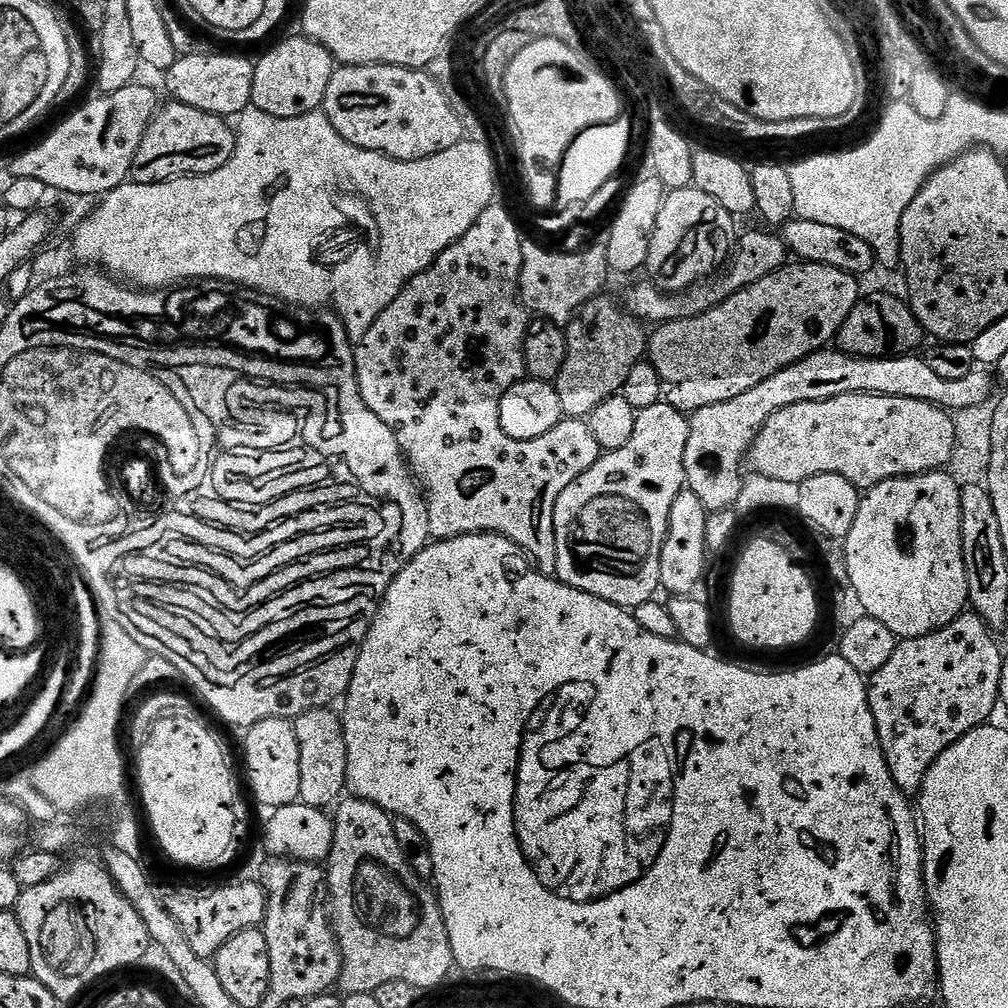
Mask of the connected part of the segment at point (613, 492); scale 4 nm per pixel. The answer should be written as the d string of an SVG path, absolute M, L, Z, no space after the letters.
M661 402L650 406L646 410L637 412L636 421L634 422L634 438L630 438L630 442L626 442L626 446L622 446L622 450L601 454L598 462L594 462L594 466L590 466L590 470L586 470L586 474L574 478L574 482L570 482L570 486L566 486L566 490L562 490L562 494L554 506L554 534L556 535L555 579L562 581L563 584L570 586L574 590L594 594L594 598L602 598L606 602L625 610L635 610L638 606L642 606L642 602L653 599L661 591L660 563L662 562L662 546L668 537L670 509L674 506L674 498L678 498L678 494L686 486L688 474L684 465L686 462L686 442L690 438L688 421L689 417L685 413L680 412L674 406L670 406L667 402Z

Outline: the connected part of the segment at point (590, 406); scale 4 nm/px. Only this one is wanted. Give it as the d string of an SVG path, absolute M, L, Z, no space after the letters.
M602 294L589 300L566 326L566 362L554 382L565 417L586 418L606 398L621 395L630 370L645 359L650 339L645 325L610 297Z

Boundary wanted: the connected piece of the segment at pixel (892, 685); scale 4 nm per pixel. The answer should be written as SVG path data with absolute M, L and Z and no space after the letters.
M965 610L960 617L942 630L919 636L913 640L900 640L890 662L873 676L867 677L868 701L878 726L878 738L886 754L886 766L894 774L894 782L905 794L919 793L930 766L970 730L983 728L989 723L992 711L1000 704L1002 662L1005 653L996 645L997 637L976 612Z

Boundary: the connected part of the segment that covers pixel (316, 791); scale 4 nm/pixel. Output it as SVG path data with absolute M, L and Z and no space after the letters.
M331 707L315 708L297 716L294 723L298 738L298 770L300 771L299 803L327 809L346 792L346 738L344 721L332 713Z

